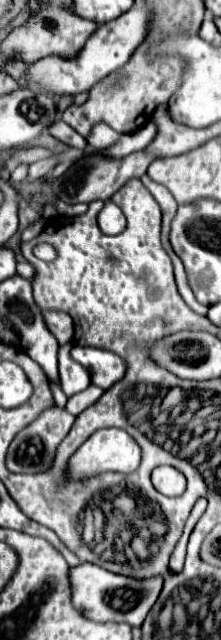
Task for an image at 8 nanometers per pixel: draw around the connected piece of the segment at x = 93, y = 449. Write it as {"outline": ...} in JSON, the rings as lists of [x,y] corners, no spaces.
{"outline":[[[108,428],[92,434],[70,460],[70,474],[74,478],[86,478],[108,470],[132,474],[140,466],[142,452],[136,440],[124,430]]]}

